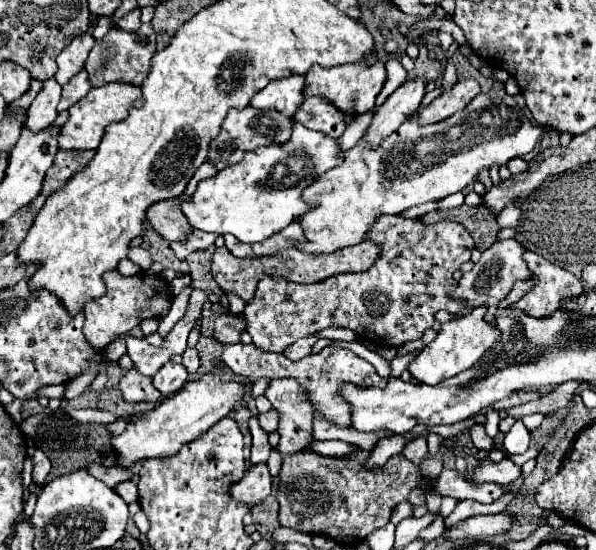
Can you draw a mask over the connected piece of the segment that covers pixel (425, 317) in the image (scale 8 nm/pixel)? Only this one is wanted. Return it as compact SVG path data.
M382 215L372 225L368 239L374 239L374 243L382 247L382 257L364 273L334 275L314 285L298 285L282 277L264 275L256 287L254 299L246 303L242 313L246 319L246 331L252 335L252 343L264 351L282 353L286 347L290 347L302 337L316 335L318 331L328 327L344 327L352 329L358 337L364 337L366 341L382 343L388 347L400 347L406 341L420 339L424 331L434 325L436 311L452 311L454 303L448 299L448 293L456 289L452 273L458 271L462 263L470 261L474 249L472 237L460 223L440 221L434 225L426 225L420 219L406 219L402 215Z

